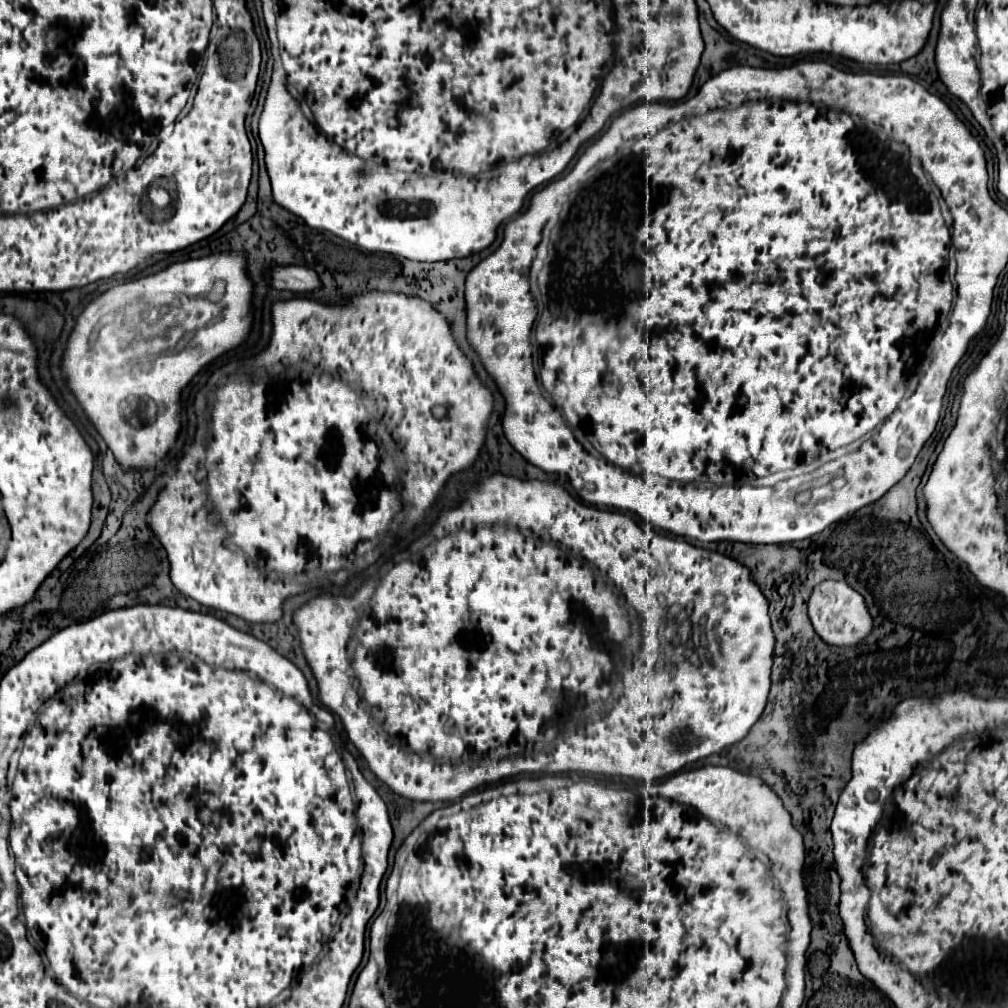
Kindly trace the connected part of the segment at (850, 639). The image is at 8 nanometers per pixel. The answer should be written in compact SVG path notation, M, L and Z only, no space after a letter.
M823 581L813 589L813 595L809 599L809 617L817 631L817 635L835 647L855 647L867 633L873 629L873 617L867 613L867 605L863 601L863 595L851 589L845 581Z

